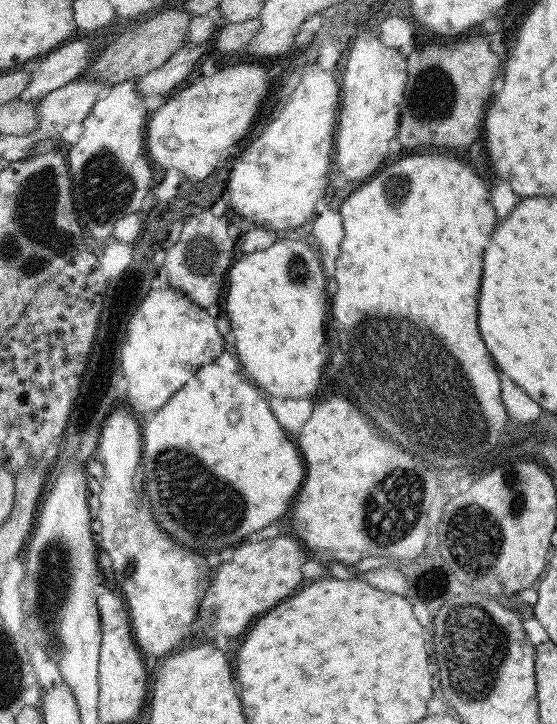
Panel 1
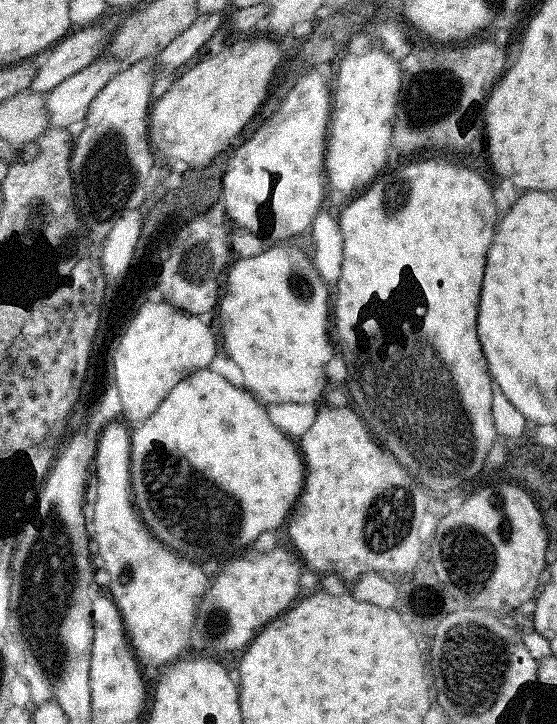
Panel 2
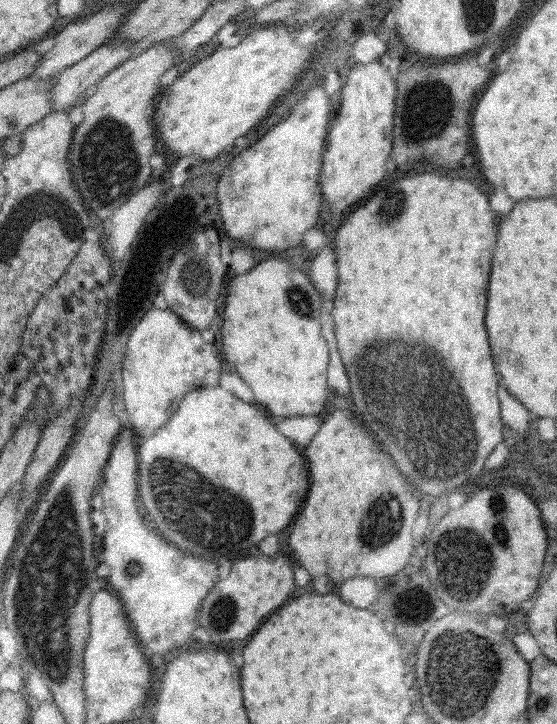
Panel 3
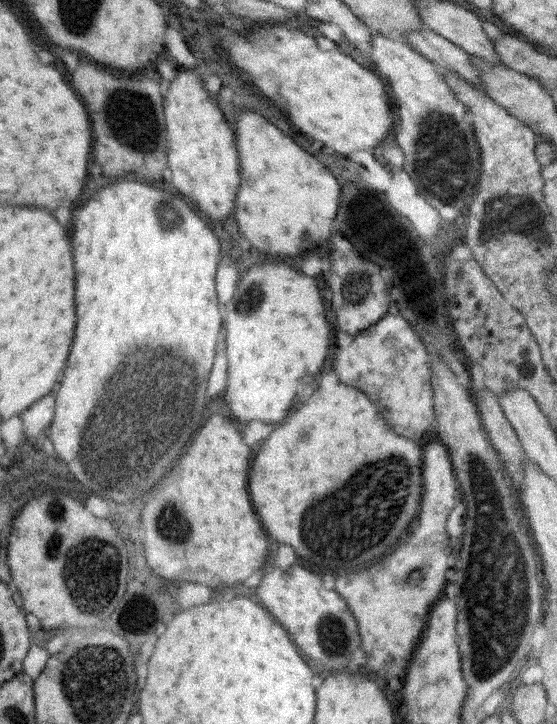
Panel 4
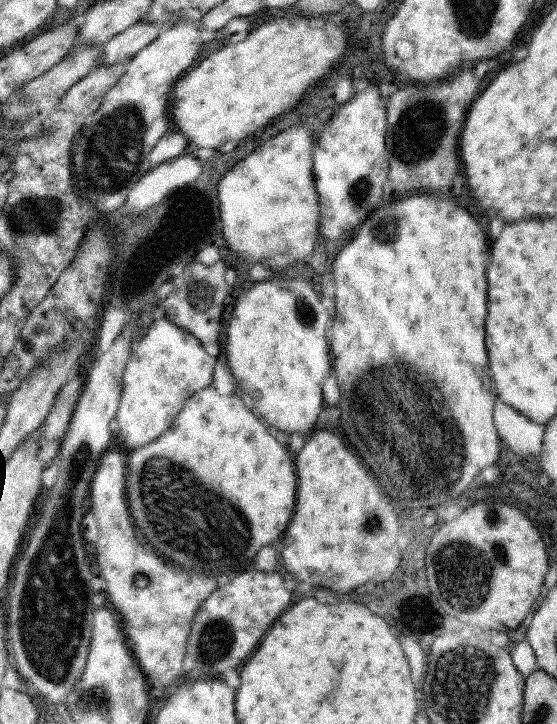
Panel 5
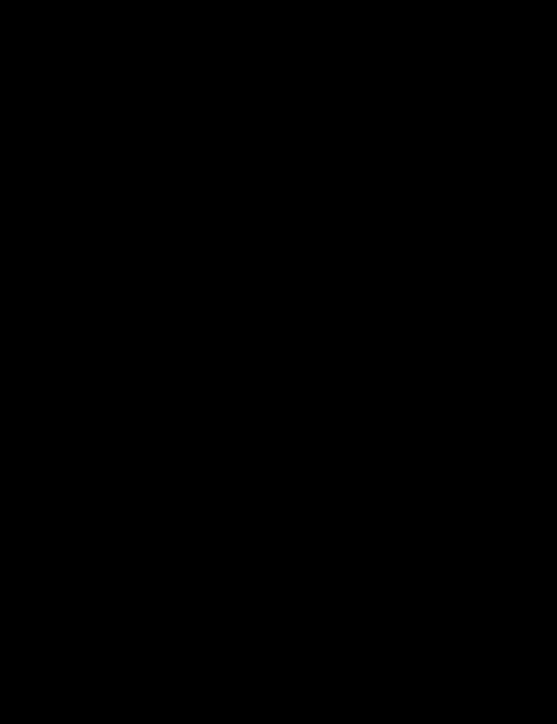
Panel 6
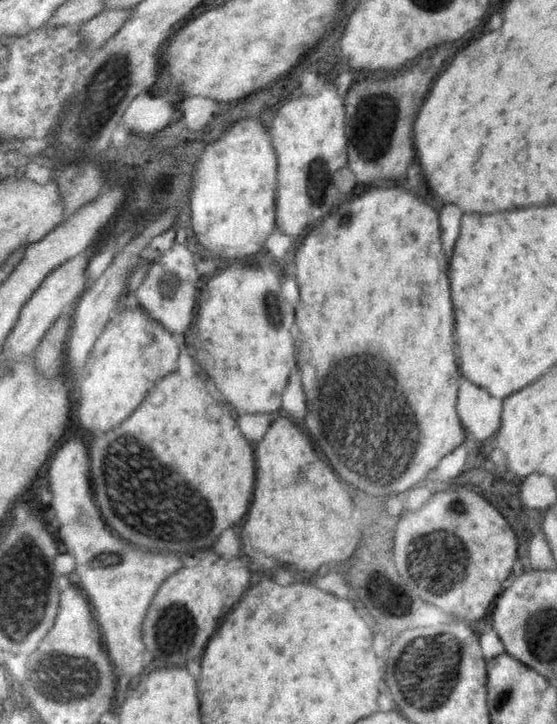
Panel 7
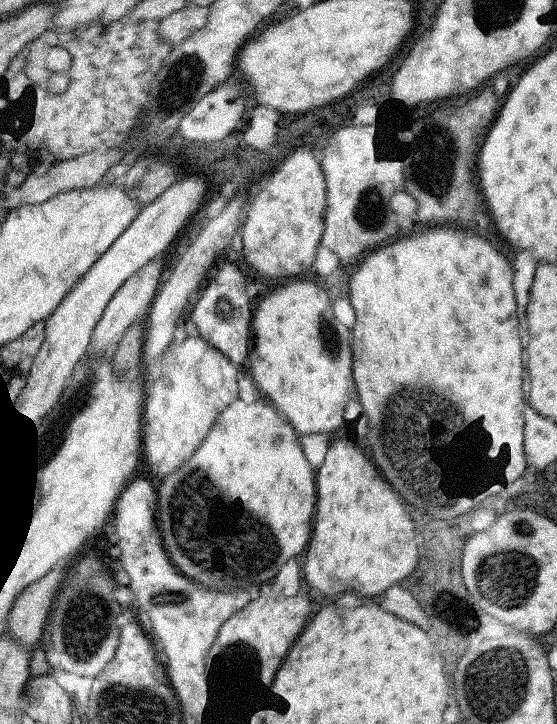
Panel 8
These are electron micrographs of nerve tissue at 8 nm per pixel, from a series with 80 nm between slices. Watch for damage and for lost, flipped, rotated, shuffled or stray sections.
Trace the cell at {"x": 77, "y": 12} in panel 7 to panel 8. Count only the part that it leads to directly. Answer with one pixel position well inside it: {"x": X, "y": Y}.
{"x": 161, "y": 2}

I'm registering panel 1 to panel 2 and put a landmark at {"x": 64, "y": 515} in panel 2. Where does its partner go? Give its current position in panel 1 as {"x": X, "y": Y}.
{"x": 69, "y": 513}

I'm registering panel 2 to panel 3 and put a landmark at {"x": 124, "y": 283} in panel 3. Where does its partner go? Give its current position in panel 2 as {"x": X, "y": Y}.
{"x": 120, "y": 289}

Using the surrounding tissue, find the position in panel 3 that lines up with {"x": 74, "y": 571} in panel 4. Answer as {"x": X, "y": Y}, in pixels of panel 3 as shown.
{"x": 480, "y": 567}

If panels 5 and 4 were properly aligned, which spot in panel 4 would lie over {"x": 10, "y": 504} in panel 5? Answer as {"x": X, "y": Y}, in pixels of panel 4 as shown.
{"x": 540, "y": 499}

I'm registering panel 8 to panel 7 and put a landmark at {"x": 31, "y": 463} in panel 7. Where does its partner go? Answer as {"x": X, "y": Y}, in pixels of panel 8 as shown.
{"x": 99, "y": 494}

